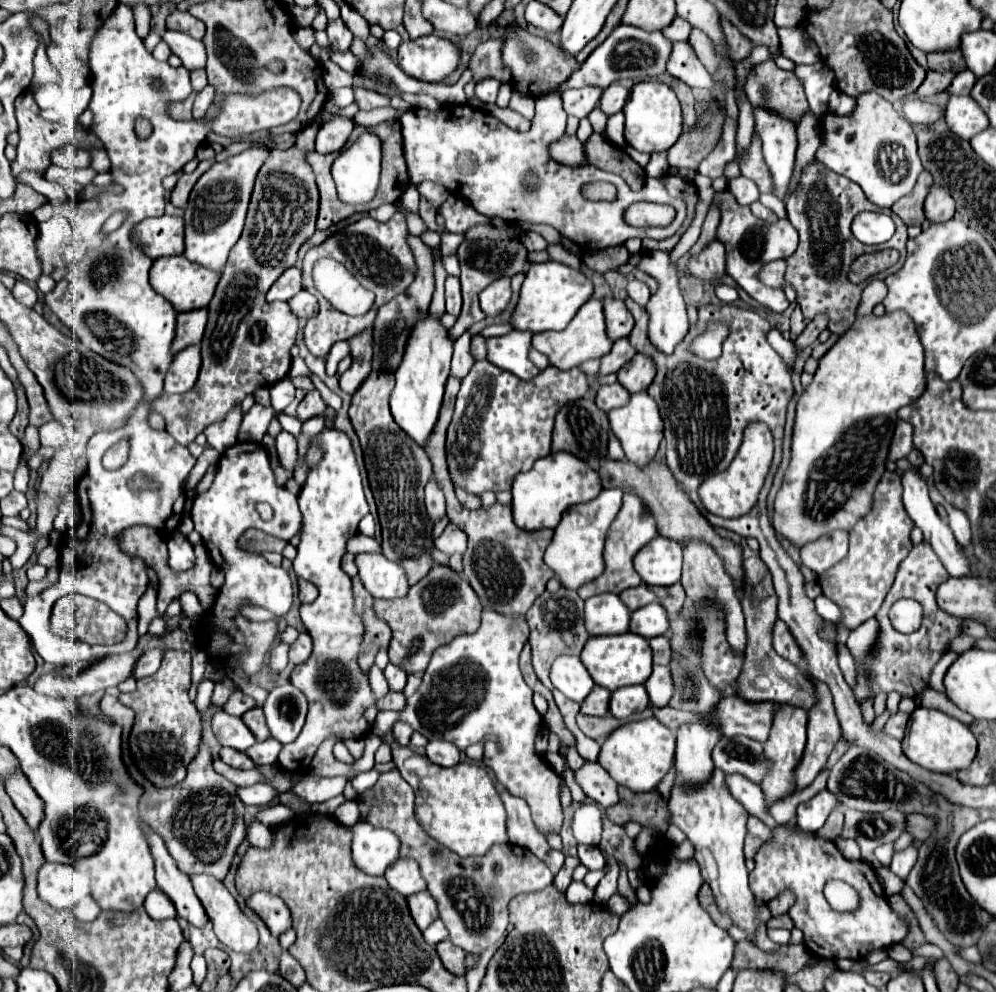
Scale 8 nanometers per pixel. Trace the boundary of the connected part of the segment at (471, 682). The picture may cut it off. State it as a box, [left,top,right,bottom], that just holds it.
[372,610,563,836]

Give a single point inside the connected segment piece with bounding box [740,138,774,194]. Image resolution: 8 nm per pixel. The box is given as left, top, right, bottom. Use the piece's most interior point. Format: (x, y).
(753, 166)

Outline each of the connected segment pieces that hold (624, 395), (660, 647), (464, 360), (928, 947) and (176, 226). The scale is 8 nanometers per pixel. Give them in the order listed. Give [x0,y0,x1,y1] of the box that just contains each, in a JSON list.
[[596,382,630,412],[650,636,670,664],[450,334,474,380],[912,943,944,959],[132,214,184,260]]

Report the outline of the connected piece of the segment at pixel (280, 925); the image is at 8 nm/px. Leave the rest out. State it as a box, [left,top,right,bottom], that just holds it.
[246,892,292,938]

